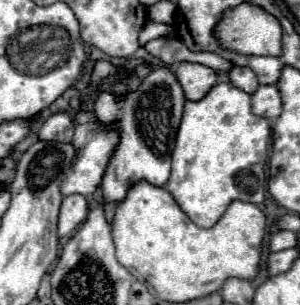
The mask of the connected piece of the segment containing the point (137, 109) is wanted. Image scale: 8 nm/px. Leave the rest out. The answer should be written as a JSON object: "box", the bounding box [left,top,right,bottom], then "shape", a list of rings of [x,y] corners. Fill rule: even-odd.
{"box":[94,68,184,204],"shape":[[[154,68],[142,86],[134,94],[128,94],[124,100],[116,100],[110,92],[100,92],[96,96],[94,110],[98,118],[104,124],[116,122],[112,128],[116,126],[120,130],[120,144],[116,146],[108,170],[102,178],[104,204],[120,204],[126,198],[126,192],[140,180],[146,180],[152,186],[164,186],[168,182],[170,156],[182,120],[184,102],[184,90],[168,68]]]}

